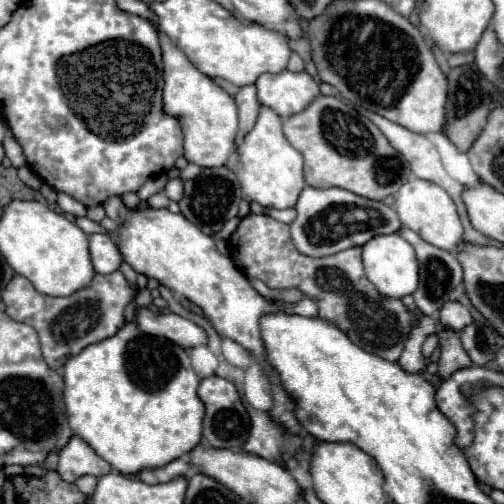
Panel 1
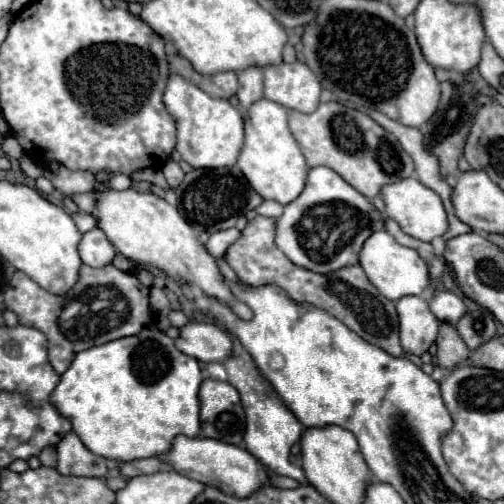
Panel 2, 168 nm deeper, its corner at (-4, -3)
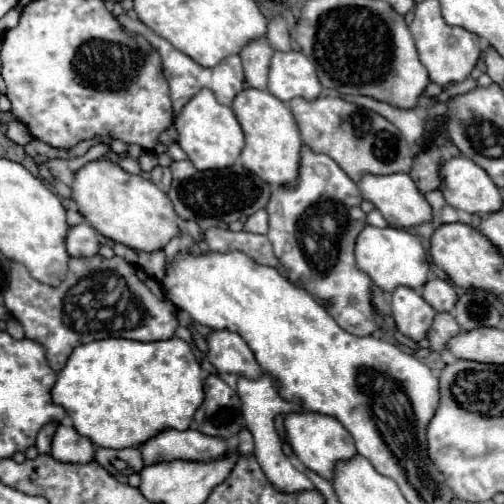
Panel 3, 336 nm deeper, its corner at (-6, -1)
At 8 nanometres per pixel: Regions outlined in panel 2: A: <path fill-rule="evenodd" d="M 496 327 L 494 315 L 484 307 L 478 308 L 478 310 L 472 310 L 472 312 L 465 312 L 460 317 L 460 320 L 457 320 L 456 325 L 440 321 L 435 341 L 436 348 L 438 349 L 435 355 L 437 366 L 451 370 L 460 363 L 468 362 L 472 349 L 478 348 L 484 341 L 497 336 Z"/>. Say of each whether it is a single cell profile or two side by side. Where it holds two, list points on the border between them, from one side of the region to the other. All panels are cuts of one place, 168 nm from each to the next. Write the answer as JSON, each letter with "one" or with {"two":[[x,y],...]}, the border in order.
{"A":{"two":[[455,325],[455,330],[470,351]]}}

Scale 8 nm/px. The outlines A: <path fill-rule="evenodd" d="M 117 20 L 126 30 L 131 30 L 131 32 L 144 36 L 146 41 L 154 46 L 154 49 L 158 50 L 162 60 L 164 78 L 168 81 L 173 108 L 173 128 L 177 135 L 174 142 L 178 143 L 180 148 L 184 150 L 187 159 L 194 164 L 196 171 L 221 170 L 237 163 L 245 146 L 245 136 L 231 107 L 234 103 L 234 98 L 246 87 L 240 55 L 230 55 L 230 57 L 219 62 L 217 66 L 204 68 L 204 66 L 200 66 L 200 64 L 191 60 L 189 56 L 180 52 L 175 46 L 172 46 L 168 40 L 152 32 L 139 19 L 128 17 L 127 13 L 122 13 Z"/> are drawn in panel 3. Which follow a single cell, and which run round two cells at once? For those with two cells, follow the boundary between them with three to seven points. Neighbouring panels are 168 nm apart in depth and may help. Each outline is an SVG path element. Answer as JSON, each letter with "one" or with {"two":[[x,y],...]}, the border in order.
{"A":{"two":[[230,107],[222,104],[209,89],[204,87],[193,94],[174,116]]}}

